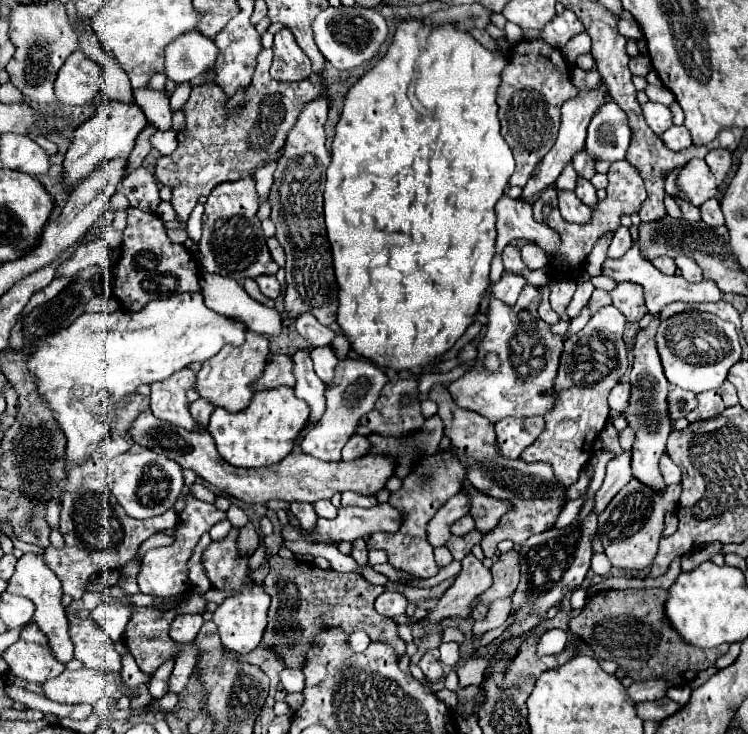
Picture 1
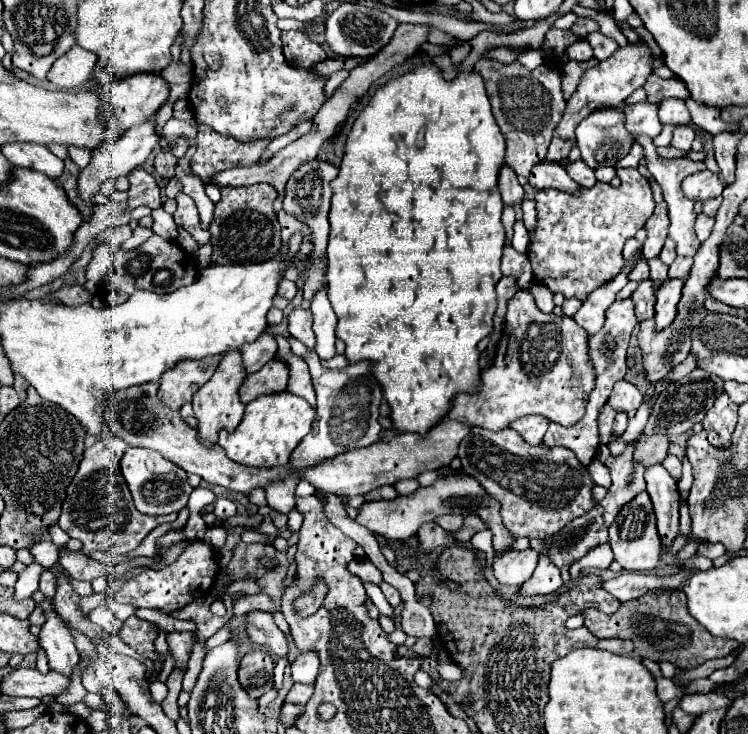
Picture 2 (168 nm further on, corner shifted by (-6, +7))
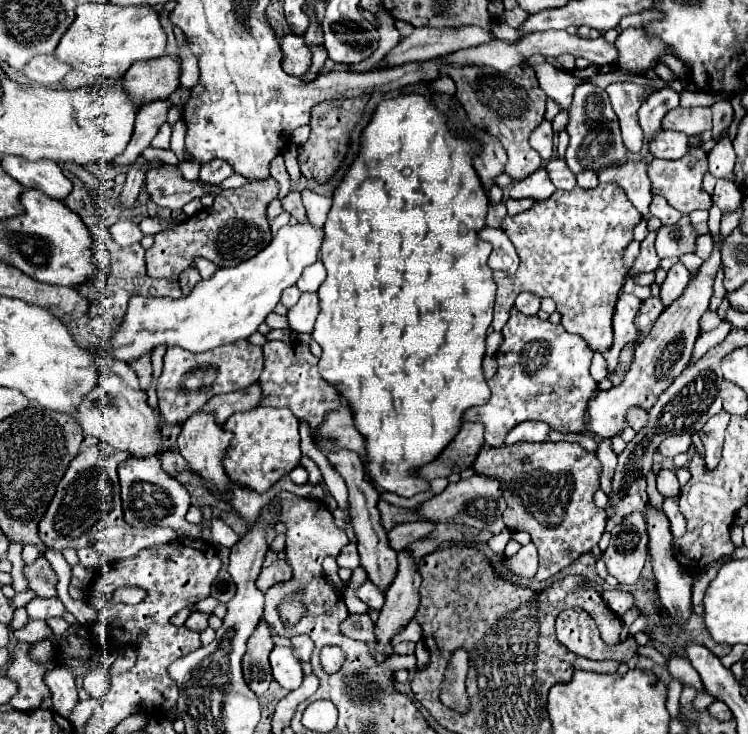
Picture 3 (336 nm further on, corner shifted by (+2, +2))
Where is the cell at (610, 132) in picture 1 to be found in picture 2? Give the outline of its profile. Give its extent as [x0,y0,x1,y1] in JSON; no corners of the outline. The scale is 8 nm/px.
[620,102,662,140]

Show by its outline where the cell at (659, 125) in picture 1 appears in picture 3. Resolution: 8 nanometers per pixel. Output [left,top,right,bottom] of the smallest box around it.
[662,107,712,135]

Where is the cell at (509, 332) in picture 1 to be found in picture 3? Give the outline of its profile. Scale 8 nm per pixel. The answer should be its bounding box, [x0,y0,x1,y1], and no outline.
[464,309,596,447]

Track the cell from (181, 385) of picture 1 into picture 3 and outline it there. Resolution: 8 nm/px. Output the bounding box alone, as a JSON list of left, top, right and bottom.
[156,341,264,423]

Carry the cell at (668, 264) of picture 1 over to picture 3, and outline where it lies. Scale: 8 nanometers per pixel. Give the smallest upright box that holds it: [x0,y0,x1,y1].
[656,215,698,259]

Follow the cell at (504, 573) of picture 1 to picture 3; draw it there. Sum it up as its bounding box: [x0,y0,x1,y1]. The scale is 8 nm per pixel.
[506,543,538,579]

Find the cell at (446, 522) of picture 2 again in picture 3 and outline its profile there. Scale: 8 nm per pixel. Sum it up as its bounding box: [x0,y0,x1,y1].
[388,521,434,551]

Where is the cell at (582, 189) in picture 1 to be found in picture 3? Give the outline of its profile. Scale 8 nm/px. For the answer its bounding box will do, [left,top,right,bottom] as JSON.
[544,159,576,189]

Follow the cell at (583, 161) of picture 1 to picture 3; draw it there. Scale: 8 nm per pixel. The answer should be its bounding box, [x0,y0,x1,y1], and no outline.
[566,83,626,173]

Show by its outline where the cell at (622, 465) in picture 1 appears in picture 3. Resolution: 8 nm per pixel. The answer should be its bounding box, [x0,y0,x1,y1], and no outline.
[660,433,694,457]

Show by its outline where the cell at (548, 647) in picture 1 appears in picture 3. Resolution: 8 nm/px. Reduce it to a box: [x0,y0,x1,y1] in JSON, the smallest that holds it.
[604,589,634,615]

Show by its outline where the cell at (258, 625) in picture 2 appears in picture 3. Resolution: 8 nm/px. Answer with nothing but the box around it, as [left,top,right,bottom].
[270,645,302,691]

